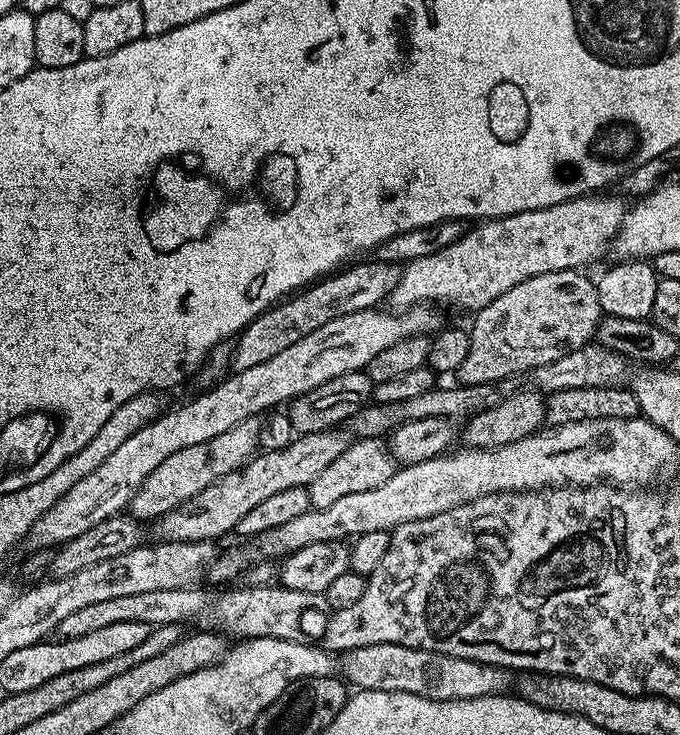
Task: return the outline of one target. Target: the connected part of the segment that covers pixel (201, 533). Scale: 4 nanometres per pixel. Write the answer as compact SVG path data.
M347 431L305 432L297 435L288 447L274 451L261 451L252 457L239 472L226 474L226 478L218 478L202 494L194 494L182 506L170 510L155 521L157 537L170 542L209 542L219 541L219 536L235 533L242 517L254 510L266 498L279 494L281 490L290 490L290 486L307 488L348 448L350 436Z

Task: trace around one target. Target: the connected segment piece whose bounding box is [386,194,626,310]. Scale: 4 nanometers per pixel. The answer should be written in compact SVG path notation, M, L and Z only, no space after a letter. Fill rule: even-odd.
M578 194L573 200L558 202L558 206L477 223L458 242L446 246L446 250L434 250L426 258L409 260L403 265L387 303L392 303L396 310L440 304L479 310L518 286L518 282L526 282L526 278L558 270L583 269L583 264L594 263L611 249L612 239L624 221L625 197L604 195L608 194Z

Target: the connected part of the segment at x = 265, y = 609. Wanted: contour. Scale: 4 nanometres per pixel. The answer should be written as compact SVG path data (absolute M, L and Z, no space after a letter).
M193 586L178 590L150 590L147 594L126 594L122 598L109 598L107 602L93 602L91 606L82 606L82 610L74 610L74 614L62 618L62 622L58 622L55 635L70 640L82 638L82 634L91 634L113 622L142 622L157 626L168 623L184 624L188 620L193 620L196 626L204 630L215 630L229 637L240 636L236 638L300 640L304 637L316 642L326 634L330 609L328 599L321 593L290 590L283 586L238 587L240 588L236 590L232 588L221 591L224 593L217 600L211 600L203 592L203 587Z

